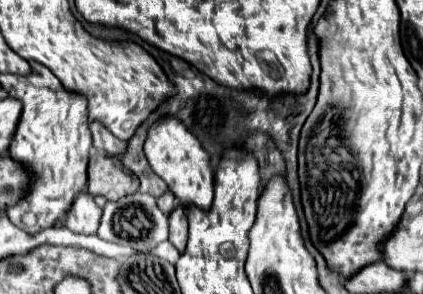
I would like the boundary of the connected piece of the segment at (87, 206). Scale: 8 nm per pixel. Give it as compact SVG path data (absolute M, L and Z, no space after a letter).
M83 193L79 199L75 199L75 207L71 207L71 215L67 215L67 229L73 233L83 233L83 235L93 235L97 233L101 219L101 209L93 203L93 199Z

